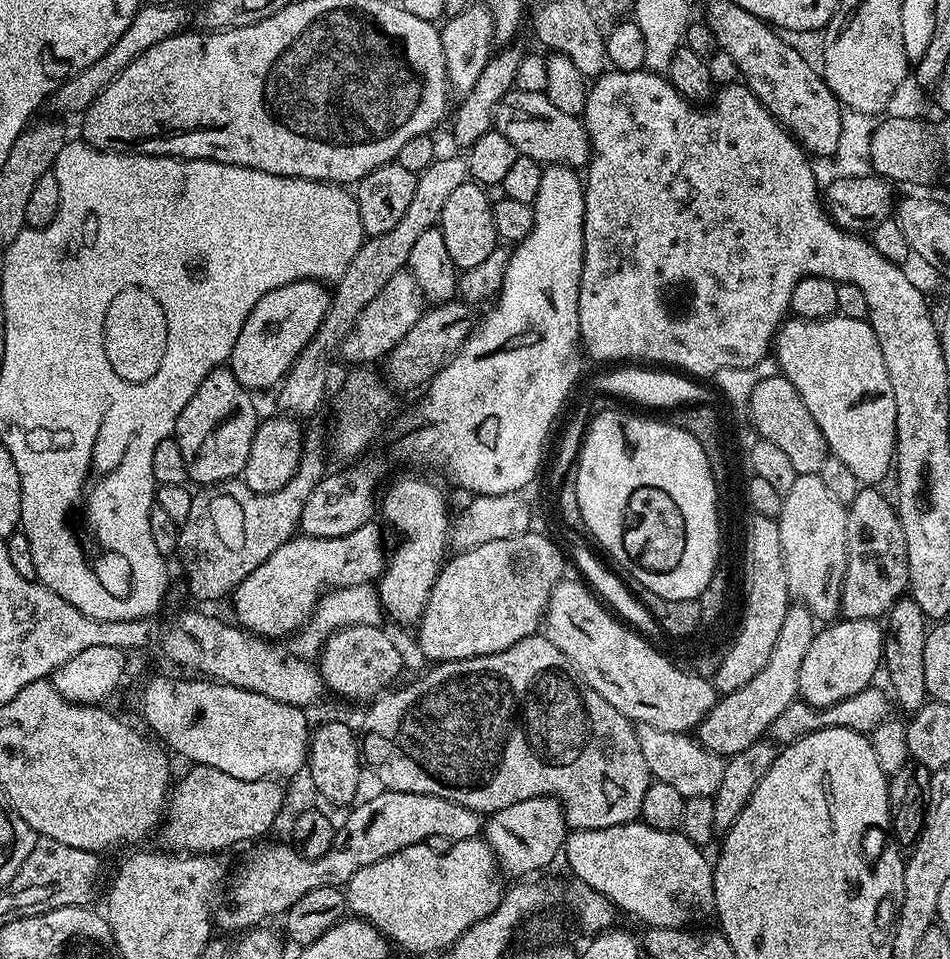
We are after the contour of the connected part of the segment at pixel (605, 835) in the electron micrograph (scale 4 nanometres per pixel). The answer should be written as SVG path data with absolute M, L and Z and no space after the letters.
M643 822L606 826L602 830L569 831L564 837L562 860L568 863L575 879L590 886L598 894L612 901L621 913L629 912L648 928L681 928L699 925L716 910L714 898L714 864L703 856L701 849L692 840L686 839L683 831L663 832L654 830Z

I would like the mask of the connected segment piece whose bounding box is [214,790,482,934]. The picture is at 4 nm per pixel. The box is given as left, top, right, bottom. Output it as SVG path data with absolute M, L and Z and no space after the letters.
M380 790L377 796L370 797L365 804L357 803L349 812L352 813L345 818L344 825L341 823L337 827L336 837L330 850L326 850L326 854L322 854L322 858L317 860L307 860L288 842L276 845L268 844L265 848L254 849L241 862L240 869L237 870L236 877L232 880L232 885L230 885L231 880L227 885L228 893L226 893L227 888L223 893L223 896L225 895L224 904L218 905L219 903L217 903L215 905L215 927L217 929L225 928L228 932L236 932L235 934L255 929L257 926L263 925L260 923L270 919L271 916L283 917L288 908L294 906L294 902L298 902L298 898L302 898L302 894L306 894L310 890L318 890L322 886L340 888L347 885L348 880L354 878L354 874L358 874L358 870L362 870L362 866L370 866L370 862L378 862L406 846L431 841L433 839L431 836L437 836L438 839L444 840L443 842L475 840L482 832L481 813L470 810L458 802L450 802L446 798L434 798L430 794Z

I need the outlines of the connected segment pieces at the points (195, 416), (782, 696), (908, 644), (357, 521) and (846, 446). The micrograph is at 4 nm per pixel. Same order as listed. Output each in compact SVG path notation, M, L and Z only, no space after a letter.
M227 366L216 368L206 378L202 386L194 390L194 398L182 406L174 438L186 458L188 480L196 486L221 484L223 480L239 477L250 458L250 446L258 423L253 393L234 378L232 369Z
M799 602L788 607L778 642L774 642L774 654L770 654L770 662L766 662L766 666L762 666L762 670L754 674L746 686L742 686L742 690L723 693L699 724L698 742L706 751L721 758L734 757L771 729L774 718L778 718L786 706L798 699L802 658L806 658L806 650L810 650L810 642L814 642L817 631L818 621L809 608Z
M905 594L892 603L886 613L886 627L884 628L884 659L882 661L883 675L888 675L887 687L890 689L891 699L905 714L917 712L929 699L926 690L926 670L922 667L922 653L926 650L929 621L918 610L918 602L912 600L911 595Z
M372 464L344 468L341 472L329 471L324 479L318 482L310 498L306 498L306 506L302 506L299 531L303 535L318 538L354 534L358 526L369 523L377 515L378 492L375 492L375 488L379 480L380 472Z
M841 314L827 316L824 320L785 319L784 323L780 325L780 331L777 332L774 341L774 359L782 375L791 382L794 390L798 390L802 402L806 402L806 410L810 410L810 414L814 414L814 422L818 422L818 430L822 430L822 434L826 438L829 453L841 459L850 468L851 473L857 477L861 485L879 485L881 483L879 480L887 472L889 475L894 468L894 457L896 454L896 403L894 402L894 390L890 386L890 374L886 370L886 358L882 358L882 346L878 346L878 338L874 334L871 323L867 319L855 320Z

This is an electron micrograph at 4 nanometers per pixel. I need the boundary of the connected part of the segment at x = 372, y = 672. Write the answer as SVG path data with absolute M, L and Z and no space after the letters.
M359 624L339 628L324 643L324 647L320 649L318 667L324 680L324 687L329 693L338 692L348 700L368 702L397 683L395 680L399 678L400 671L404 668L404 656L384 626Z

